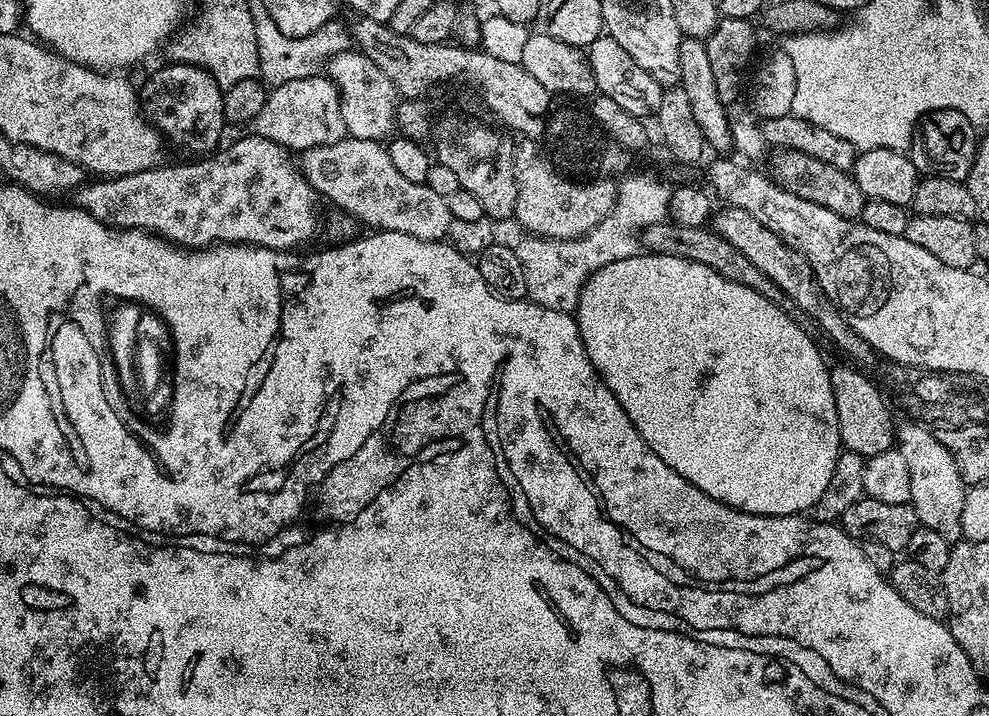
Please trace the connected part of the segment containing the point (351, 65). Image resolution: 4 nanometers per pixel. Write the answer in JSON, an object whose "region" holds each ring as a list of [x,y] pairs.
{"region":[[[359,50],[339,52],[327,61],[326,75],[340,91],[342,118],[346,122],[347,135],[381,142],[393,135],[398,93],[390,78],[386,78],[386,74],[382,74],[382,70],[378,70],[378,66],[374,66],[368,56]]]}

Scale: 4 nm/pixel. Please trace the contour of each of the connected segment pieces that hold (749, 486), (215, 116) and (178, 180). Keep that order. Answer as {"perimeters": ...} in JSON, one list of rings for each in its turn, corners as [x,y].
{"perimeters":[[[[637,254],[630,258],[622,258],[622,262],[610,262],[610,266],[602,266],[602,270],[595,272],[584,283],[584,288],[580,292],[580,301],[574,315],[576,325],[580,331],[580,337],[584,343],[584,349],[594,366],[594,370],[600,376],[600,379],[603,380],[604,385],[612,391],[614,398],[618,398],[626,418],[630,418],[634,430],[638,430],[638,434],[644,439],[646,446],[650,446],[650,450],[654,450],[654,454],[658,454],[658,458],[662,458],[662,462],[666,462],[666,466],[670,466],[670,470],[674,470],[679,476],[686,478],[686,482],[698,486],[698,490],[702,490],[710,498],[720,501],[721,504],[728,504],[732,508],[738,509],[739,512],[749,512],[755,516],[795,516],[815,509],[818,498],[822,498],[822,490],[826,490],[826,482],[830,482],[830,474],[834,474],[834,466],[838,462],[842,451],[840,431],[838,430],[838,410],[836,409],[834,394],[832,393],[830,364],[824,361],[824,356],[820,353],[819,346],[808,337],[807,330],[795,320],[795,318],[797,319],[795,315],[792,315],[793,317],[787,316],[770,297],[764,295],[768,294],[765,294],[759,288],[751,288],[745,284],[730,282],[730,278],[722,278],[722,274],[718,274],[718,270],[710,270],[710,266],[702,266],[702,262],[690,262],[686,258],[678,258],[677,256]]],[[[177,62],[166,64],[144,85],[139,85],[138,95],[144,115],[167,139],[169,136],[174,143],[196,152],[192,154],[211,153],[221,143],[220,131],[226,128],[222,87],[211,72],[198,65]]],[[[247,134],[241,140],[233,142],[229,148],[221,147],[203,158],[196,158],[193,164],[168,164],[148,168],[144,172],[135,172],[129,176],[113,176],[111,178],[96,178],[91,182],[85,182],[75,189],[75,207],[83,212],[89,212],[94,218],[98,218],[104,224],[111,224],[113,228],[121,230],[147,230],[157,236],[163,236],[165,240],[183,246],[189,250],[203,250],[213,242],[222,244],[254,244],[258,248],[278,248],[281,250],[296,250],[304,244],[316,232],[316,200],[317,193],[308,185],[308,179],[300,171],[300,165],[294,159],[293,153],[284,148],[278,142],[270,142],[270,138],[262,138],[255,134]]]]}

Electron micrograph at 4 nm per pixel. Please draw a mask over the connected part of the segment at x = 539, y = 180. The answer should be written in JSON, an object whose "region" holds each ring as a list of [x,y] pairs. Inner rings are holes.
{"region":[[[516,148],[514,151],[514,178],[518,186],[514,220],[525,228],[525,233],[549,240],[576,240],[597,228],[616,205],[617,185],[608,181],[611,179],[596,178],[600,180],[593,184],[584,182],[578,188],[572,187],[572,184],[556,179],[546,166],[540,165],[540,153],[532,149],[521,151]]]}

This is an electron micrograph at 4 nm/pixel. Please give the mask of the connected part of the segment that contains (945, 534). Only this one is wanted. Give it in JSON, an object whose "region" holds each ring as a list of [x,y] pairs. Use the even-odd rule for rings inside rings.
{"region":[[[920,422],[900,424],[896,430],[895,447],[906,458],[906,466],[910,466],[912,489],[910,503],[916,512],[917,521],[930,530],[938,530],[942,538],[949,542],[961,539],[962,502],[966,485],[958,474],[958,466],[954,466],[954,458],[950,458],[950,450],[942,446],[939,435],[931,427]]]}

